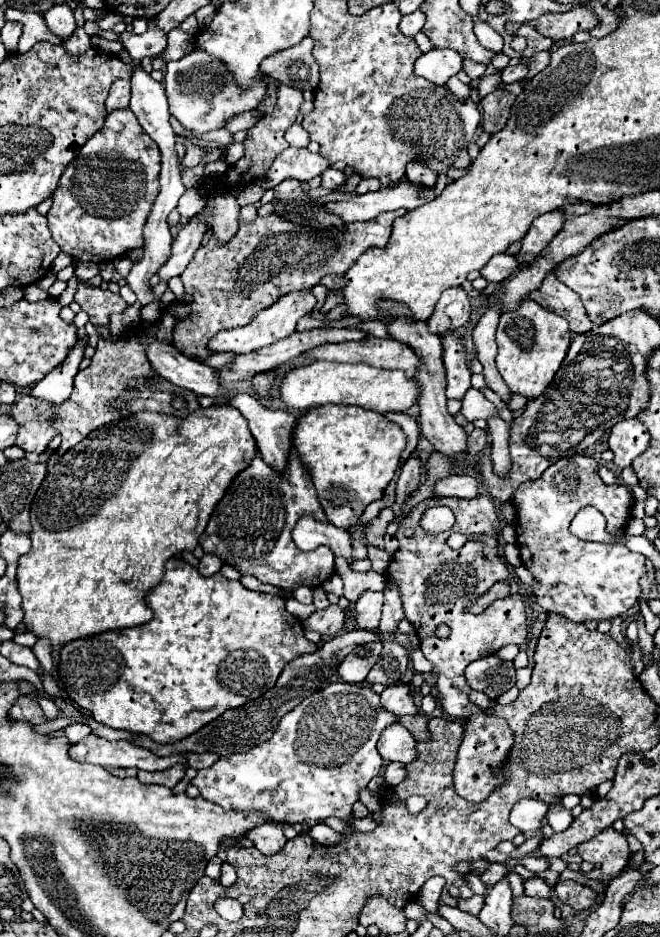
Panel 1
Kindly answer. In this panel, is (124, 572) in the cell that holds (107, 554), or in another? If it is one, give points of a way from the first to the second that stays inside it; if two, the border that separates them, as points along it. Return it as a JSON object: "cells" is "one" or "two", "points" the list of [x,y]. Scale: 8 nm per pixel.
{"cells":"one","points":[[114,565]]}

